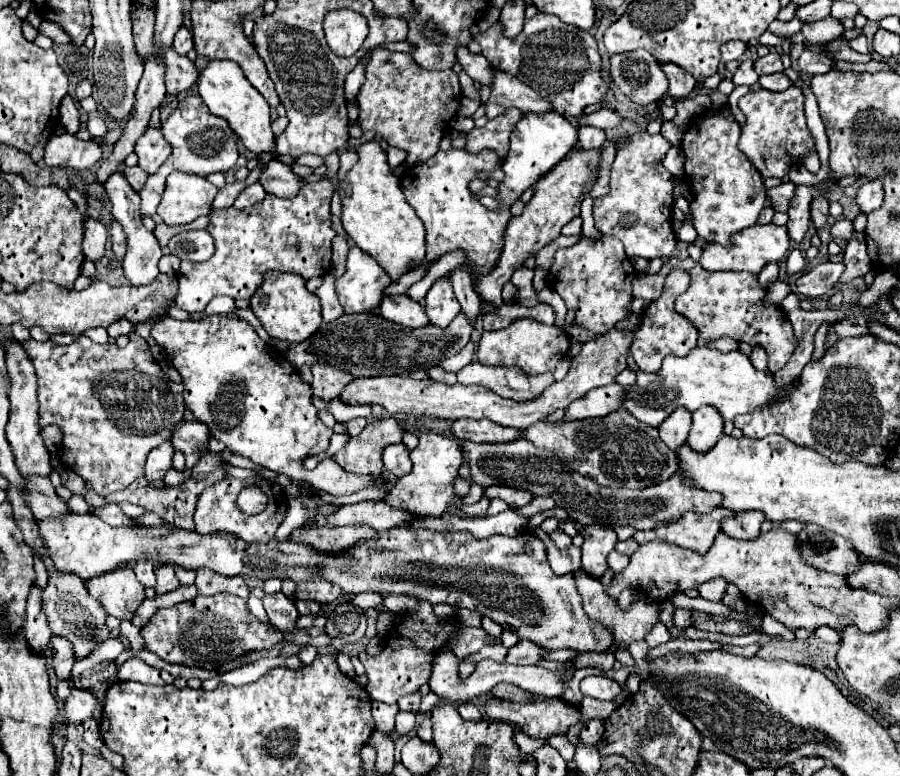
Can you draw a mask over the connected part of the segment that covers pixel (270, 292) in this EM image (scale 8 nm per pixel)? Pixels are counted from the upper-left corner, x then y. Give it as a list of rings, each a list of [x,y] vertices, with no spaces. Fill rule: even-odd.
[[[266,273],[264,283],[250,299],[250,309],[260,319],[270,337],[288,343],[300,343],[308,339],[322,325],[320,301],[306,289],[304,279],[294,273]]]

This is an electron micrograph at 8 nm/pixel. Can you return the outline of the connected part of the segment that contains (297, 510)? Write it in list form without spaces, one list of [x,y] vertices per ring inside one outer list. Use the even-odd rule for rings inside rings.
[[[304,489],[300,497],[296,497],[296,499],[290,499],[290,501],[288,501],[286,521],[278,527],[278,531],[276,531],[276,535],[274,535],[274,539],[276,539],[276,541],[284,541],[284,539],[294,531],[294,529],[298,529],[298,527],[306,521],[306,513],[304,513],[304,509],[302,509],[302,505],[300,505],[302,497],[306,497],[306,495],[310,495],[310,491],[308,491],[308,489]]]

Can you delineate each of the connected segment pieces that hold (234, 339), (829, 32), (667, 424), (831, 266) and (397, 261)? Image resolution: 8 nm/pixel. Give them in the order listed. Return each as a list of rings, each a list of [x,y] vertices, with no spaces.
[[[238,311],[206,315],[198,321],[176,321],[172,317],[164,317],[160,319],[160,323],[152,325],[152,337],[168,353],[168,359],[172,361],[174,369],[184,379],[186,407],[198,421],[206,423],[210,435],[224,443],[226,449],[230,449],[232,453],[248,457],[252,463],[262,465],[274,473],[282,473],[294,481],[306,481],[312,487],[328,491],[332,495],[350,495],[368,487],[392,489],[392,485],[386,481],[372,483],[368,481],[368,477],[352,477],[350,473],[344,473],[344,469],[340,469],[334,461],[320,461],[316,469],[304,467],[304,461],[308,457],[314,457],[314,453],[328,449],[328,441],[334,431],[318,419],[318,411],[312,405],[310,385],[300,379],[298,371],[286,357],[280,355],[280,359],[276,359],[272,355],[272,351],[248,325],[248,321],[238,317]]]
[[[826,17],[826,19],[814,21],[814,23],[806,23],[806,25],[802,27],[802,33],[804,33],[804,37],[806,37],[806,43],[824,45],[824,43],[830,43],[832,39],[840,37],[840,35],[844,33],[844,27],[840,25],[838,19]]]
[[[676,409],[660,427],[660,439],[672,449],[680,449],[688,437],[688,429],[692,423],[692,413],[684,411],[684,409]]]
[[[820,263],[812,269],[804,271],[796,279],[796,291],[806,299],[816,299],[824,293],[828,293],[840,279],[840,273],[844,271],[842,263]]]
[[[366,141],[358,147],[358,161],[340,181],[340,201],[342,201],[342,227],[348,237],[368,255],[372,255],[382,269],[398,281],[406,271],[408,265],[420,263],[426,251],[424,245],[424,225],[416,217],[416,211],[400,193],[398,177],[392,173],[386,153],[380,149],[378,141]]]

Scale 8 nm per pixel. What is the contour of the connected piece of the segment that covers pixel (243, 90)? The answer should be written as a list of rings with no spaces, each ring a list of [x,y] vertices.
[[[234,61],[208,63],[198,79],[198,93],[202,101],[208,105],[212,115],[218,115],[228,121],[230,129],[242,139],[248,151],[256,155],[268,153],[274,159],[278,159],[276,137],[270,129],[270,105],[266,103],[264,97],[260,97],[260,93],[256,93],[256,89],[252,89],[252,85],[248,85],[248,79]]]

